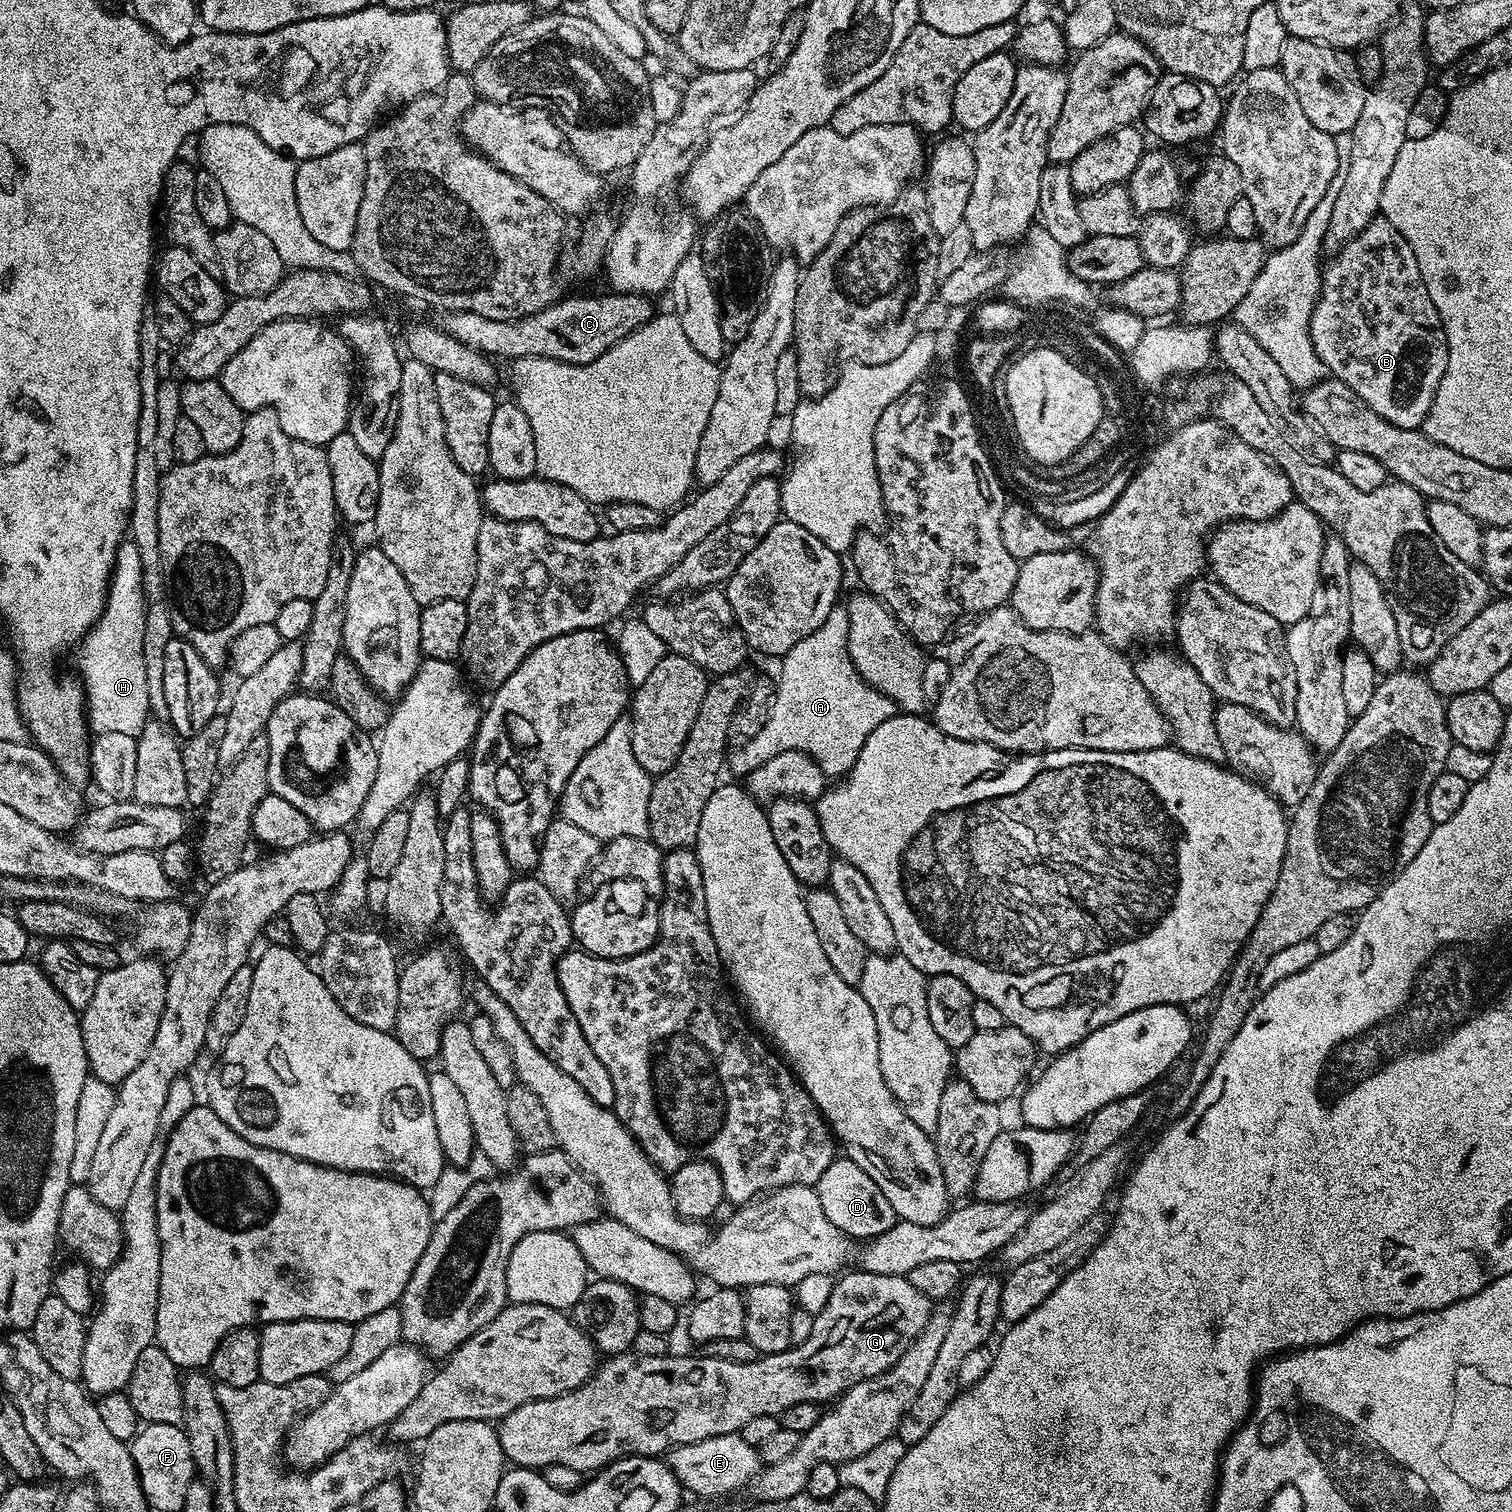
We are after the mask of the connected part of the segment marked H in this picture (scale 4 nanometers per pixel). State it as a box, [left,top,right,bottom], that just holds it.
[75,538,150,737]

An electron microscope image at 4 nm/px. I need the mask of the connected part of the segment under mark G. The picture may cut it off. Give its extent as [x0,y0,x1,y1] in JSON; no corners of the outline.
[499,1271,934,1474]

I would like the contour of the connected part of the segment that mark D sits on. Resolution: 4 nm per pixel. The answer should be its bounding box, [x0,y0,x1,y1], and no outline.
[814,1156,898,1240]

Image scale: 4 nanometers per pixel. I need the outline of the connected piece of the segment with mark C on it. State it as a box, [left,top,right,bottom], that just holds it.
[442,291,654,364]

